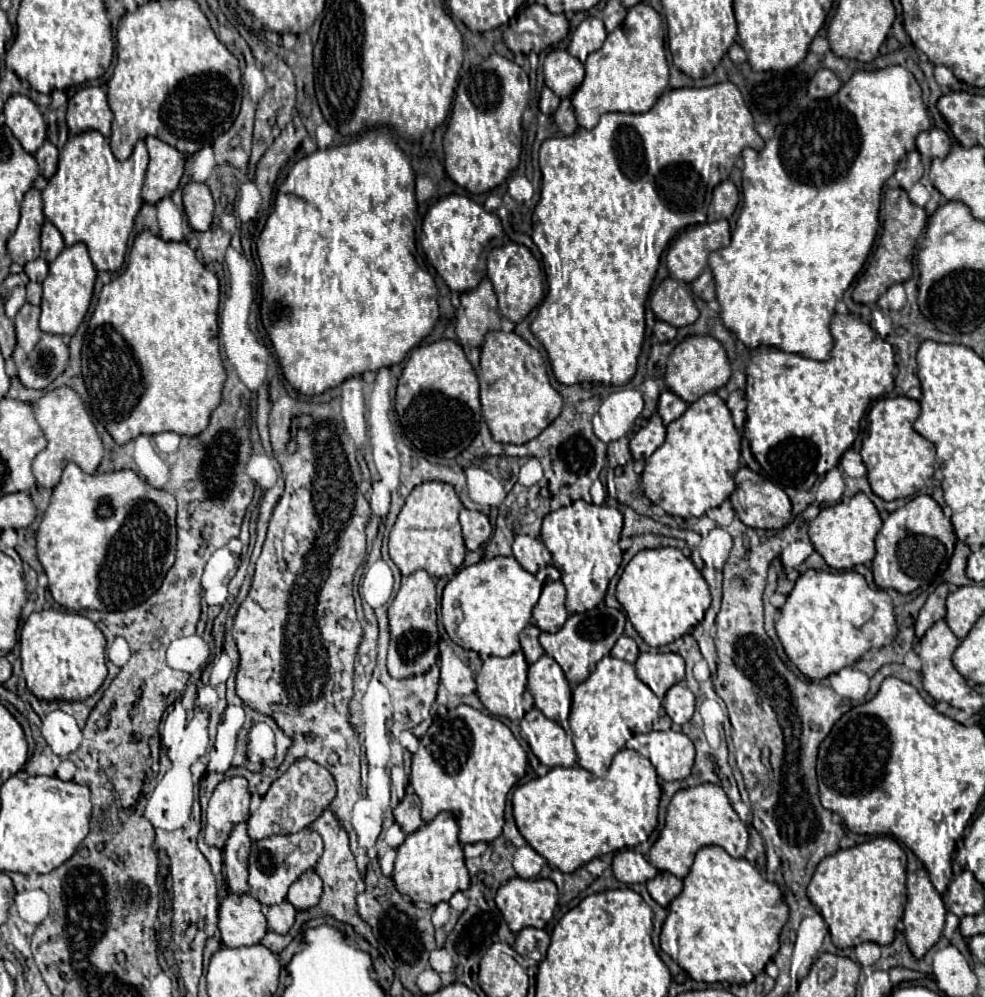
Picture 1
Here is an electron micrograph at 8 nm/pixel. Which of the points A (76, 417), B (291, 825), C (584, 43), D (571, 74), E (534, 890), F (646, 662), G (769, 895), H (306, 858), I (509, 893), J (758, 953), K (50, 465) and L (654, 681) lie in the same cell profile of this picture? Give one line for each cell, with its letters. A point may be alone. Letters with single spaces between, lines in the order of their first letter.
A K
B
C
D
E I
F L
G J
H

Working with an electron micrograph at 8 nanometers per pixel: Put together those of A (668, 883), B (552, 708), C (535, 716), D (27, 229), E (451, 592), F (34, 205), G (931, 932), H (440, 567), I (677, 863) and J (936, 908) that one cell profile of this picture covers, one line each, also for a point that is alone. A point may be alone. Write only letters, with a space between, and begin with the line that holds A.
A
B
C
D F
E
G J
H
I

